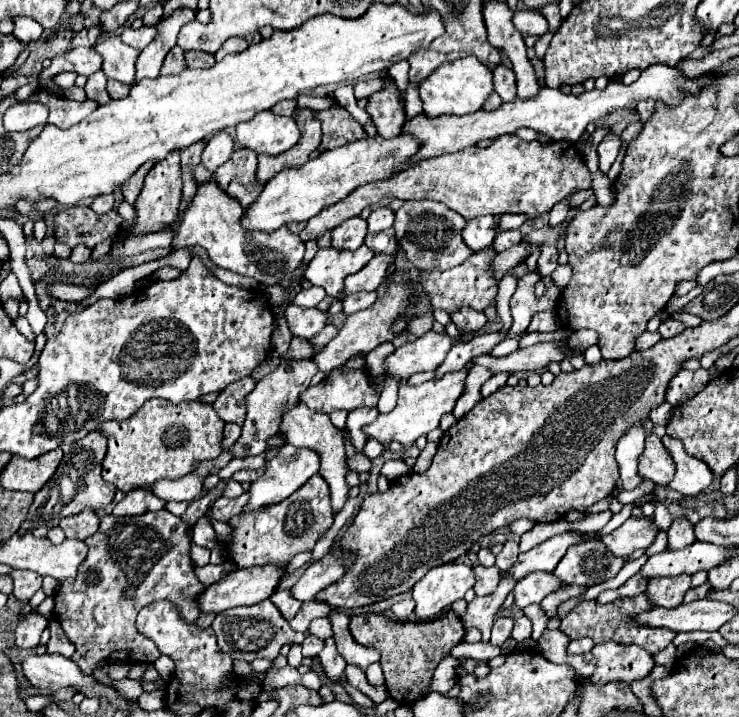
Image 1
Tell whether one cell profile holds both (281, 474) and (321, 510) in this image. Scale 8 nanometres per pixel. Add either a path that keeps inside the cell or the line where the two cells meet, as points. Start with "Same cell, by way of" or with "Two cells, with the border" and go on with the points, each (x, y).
Two cells, with the border (243, 513), (257, 512), (262, 508), (279, 504), (288, 496), (294, 494), (298, 488), (304, 486), (314, 474), (319, 473)

